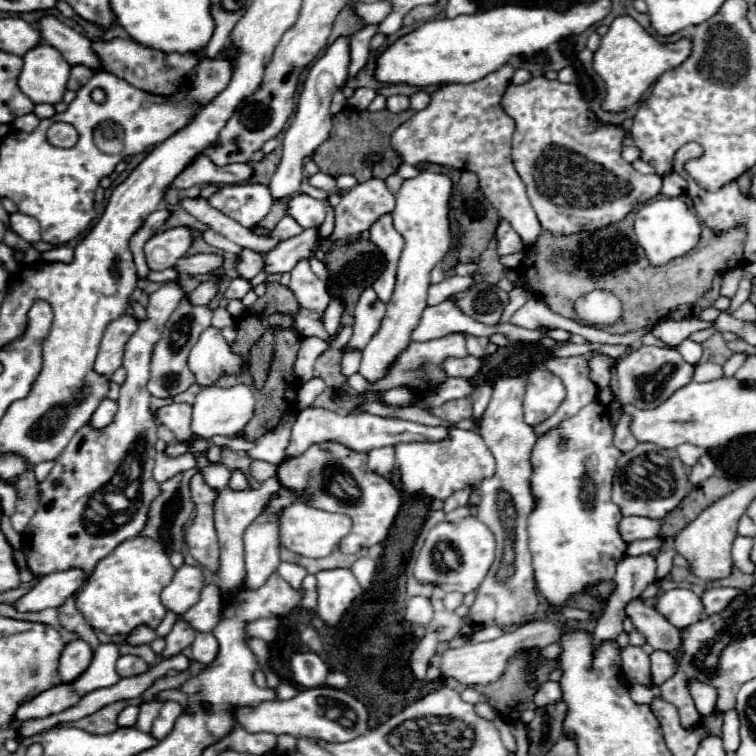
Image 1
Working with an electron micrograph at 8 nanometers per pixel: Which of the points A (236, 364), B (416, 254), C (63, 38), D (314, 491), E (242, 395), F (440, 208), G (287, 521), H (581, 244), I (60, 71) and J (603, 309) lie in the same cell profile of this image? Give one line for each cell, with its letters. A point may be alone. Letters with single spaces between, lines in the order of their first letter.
A
B F
C
D
E
G
H
I
J

